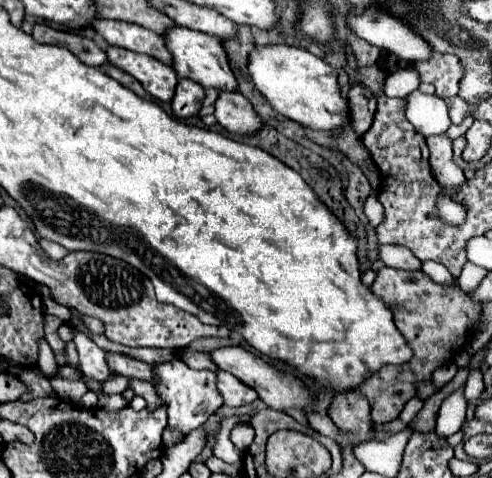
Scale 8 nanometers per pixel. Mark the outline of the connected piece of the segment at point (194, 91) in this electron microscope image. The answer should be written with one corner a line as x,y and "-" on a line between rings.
179,80
177,88
175,88
175,96
171,100
171,108
173,108
173,114
177,118
191,118
199,112
201,108
201,102
205,98
205,90
193,82
193,80

